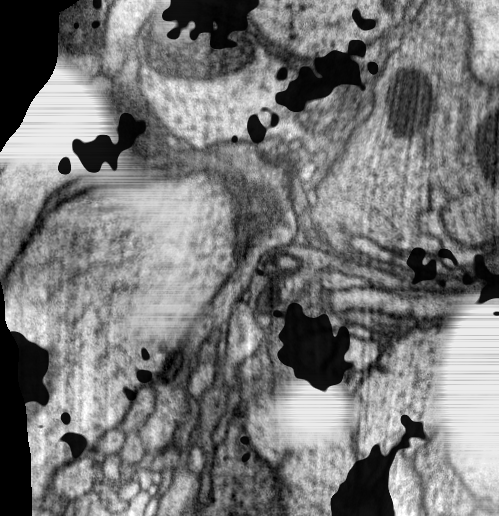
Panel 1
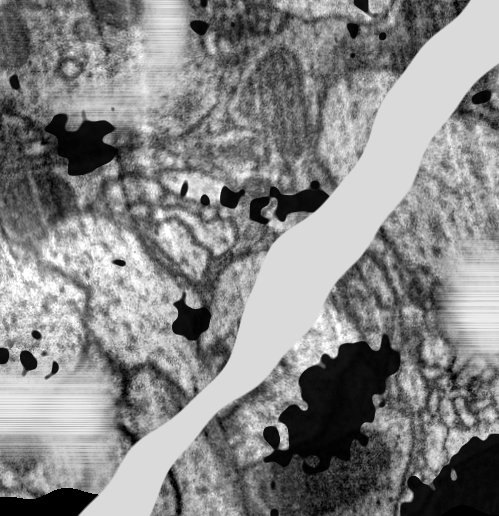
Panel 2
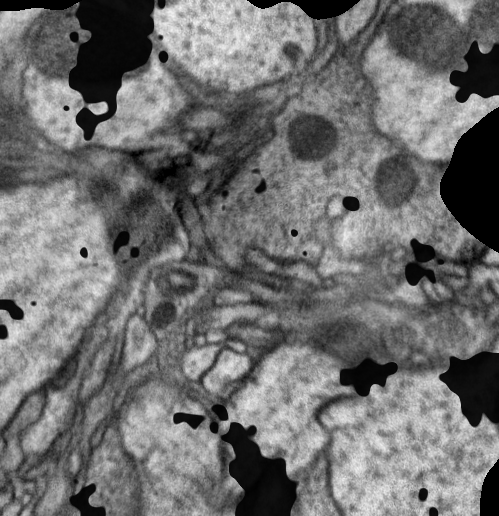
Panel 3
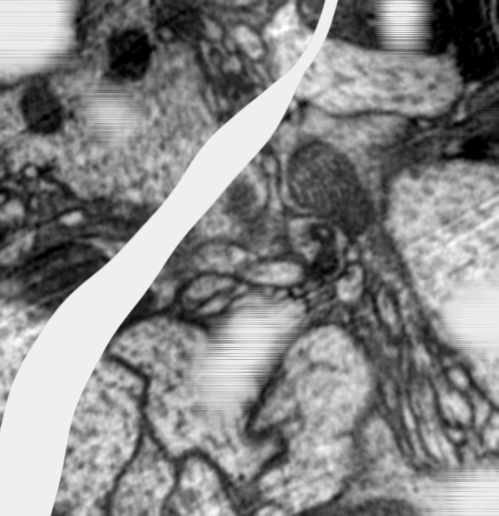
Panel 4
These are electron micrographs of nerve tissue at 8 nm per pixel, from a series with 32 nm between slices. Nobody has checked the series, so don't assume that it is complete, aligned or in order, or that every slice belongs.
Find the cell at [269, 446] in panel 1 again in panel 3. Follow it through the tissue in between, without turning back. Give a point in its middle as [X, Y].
[179, 448]

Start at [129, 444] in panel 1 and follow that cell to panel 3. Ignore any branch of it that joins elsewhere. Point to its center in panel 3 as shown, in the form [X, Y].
[13, 458]

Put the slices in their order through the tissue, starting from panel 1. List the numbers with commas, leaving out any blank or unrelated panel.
1, 3, 2, 4

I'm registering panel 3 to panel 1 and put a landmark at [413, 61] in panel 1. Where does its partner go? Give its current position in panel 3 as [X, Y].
[317, 108]

